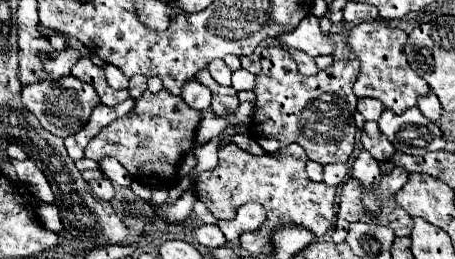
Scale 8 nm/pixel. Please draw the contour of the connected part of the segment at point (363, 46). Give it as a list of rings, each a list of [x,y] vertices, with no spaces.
[[[377,18],[371,22],[361,22],[349,28],[345,42],[349,44],[351,52],[361,60],[361,72],[353,86],[353,92],[357,98],[377,98],[383,102],[385,108],[393,110],[395,114],[403,114],[403,110],[409,110],[417,106],[417,100],[423,98],[423,94],[429,94],[427,82],[419,78],[411,66],[407,64],[407,58],[403,54],[403,46],[407,44],[407,32],[393,28],[389,20]]]

